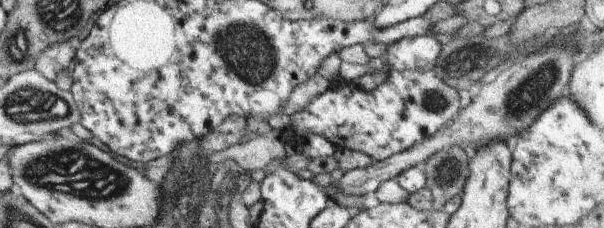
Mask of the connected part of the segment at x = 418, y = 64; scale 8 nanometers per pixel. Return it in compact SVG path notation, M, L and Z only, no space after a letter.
M433 35L401 38L386 45L384 61L393 71L433 70L441 51Z

